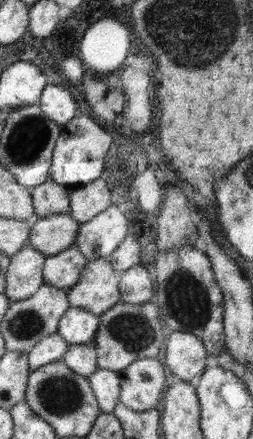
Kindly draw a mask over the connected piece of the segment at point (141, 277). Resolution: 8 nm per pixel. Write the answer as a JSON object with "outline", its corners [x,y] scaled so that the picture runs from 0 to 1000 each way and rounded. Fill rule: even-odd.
{"outline":[[[545,599],[466,624],[470,686],[553,695],[593,686],[605,654],[593,647],[585,610]]]}

